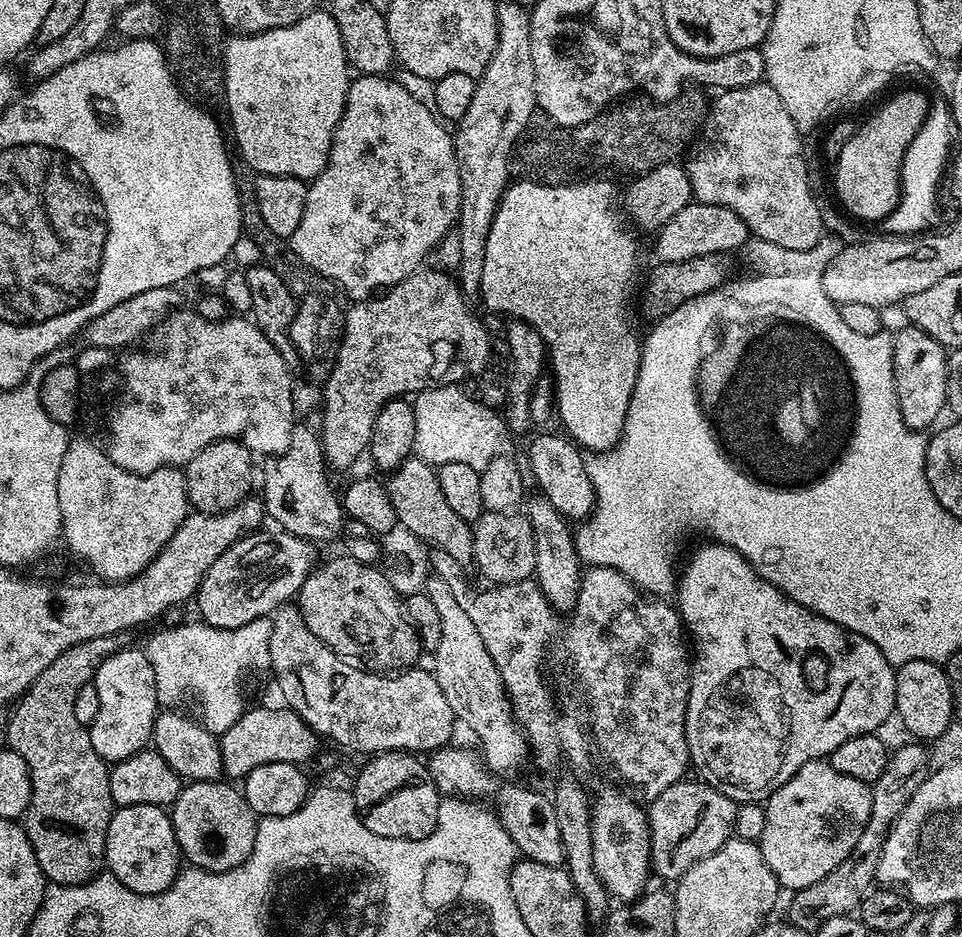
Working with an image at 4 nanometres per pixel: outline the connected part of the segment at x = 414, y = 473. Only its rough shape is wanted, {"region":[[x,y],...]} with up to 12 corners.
{"region":[[409,458],[386,480],[417,541],[473,563],[473,525],[442,498],[437,469]]}

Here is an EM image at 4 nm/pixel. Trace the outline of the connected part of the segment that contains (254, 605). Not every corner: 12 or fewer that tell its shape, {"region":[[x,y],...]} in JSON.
{"region":[[283,530],[241,536],[194,597],[203,623],[271,617],[317,567]]}

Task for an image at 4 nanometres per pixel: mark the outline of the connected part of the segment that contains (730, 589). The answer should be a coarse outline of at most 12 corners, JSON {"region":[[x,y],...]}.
{"region":[[707,542],[686,746],[737,804],[875,733],[896,668]]}

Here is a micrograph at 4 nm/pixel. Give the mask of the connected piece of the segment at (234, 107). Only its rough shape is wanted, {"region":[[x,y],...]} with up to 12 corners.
{"region":[[328,10],[236,34],[224,96],[261,176],[315,180],[348,104]]}

